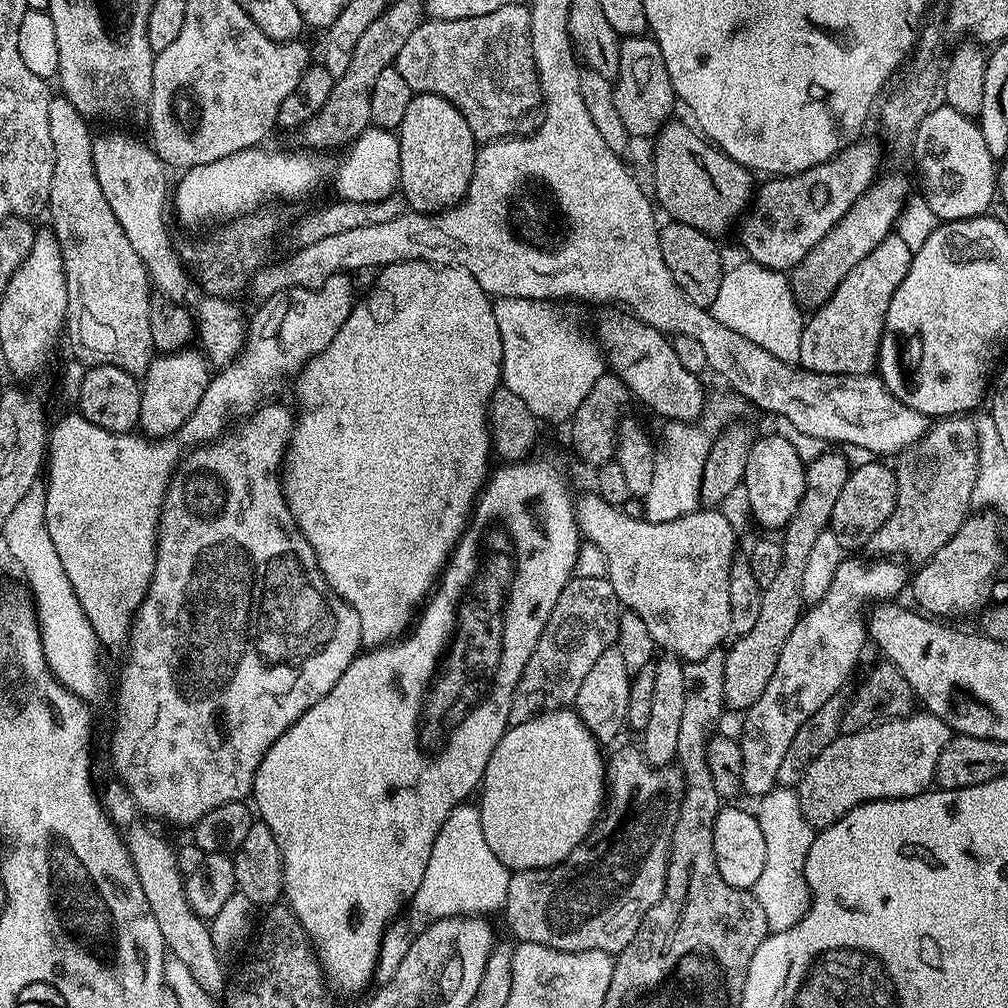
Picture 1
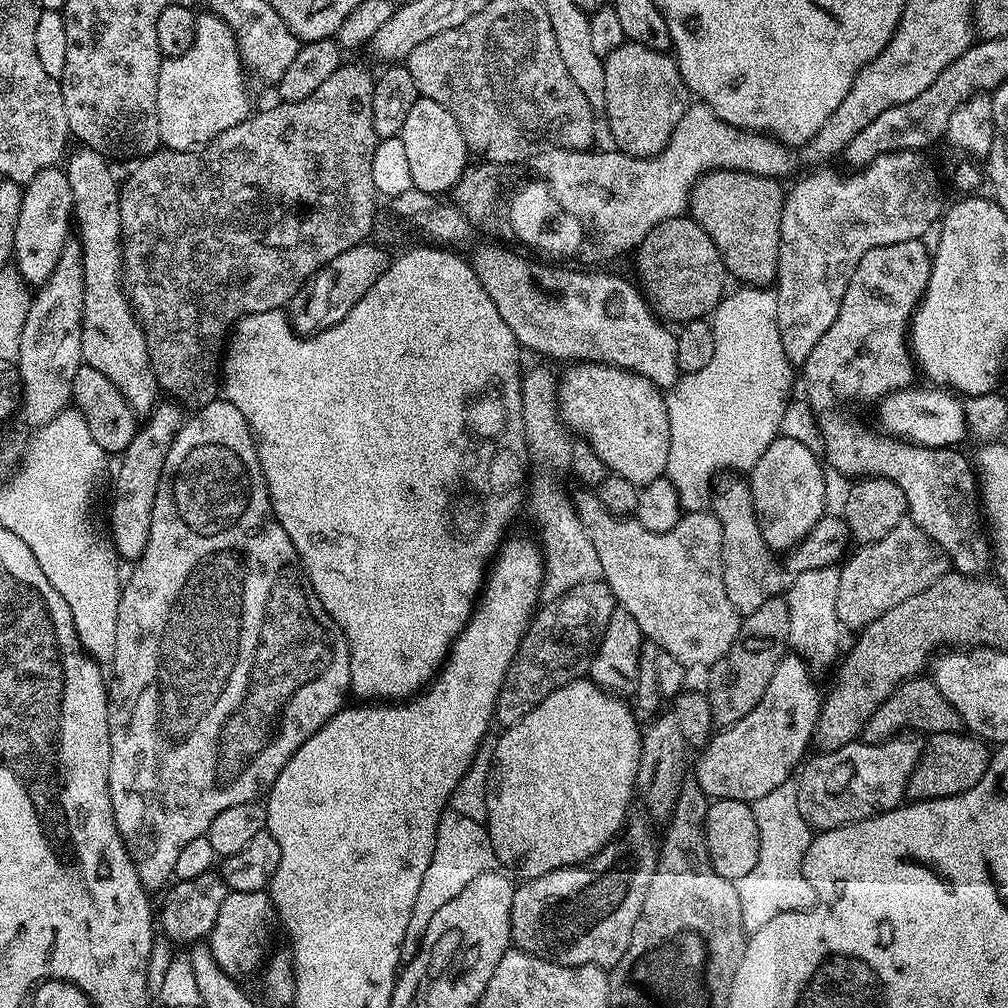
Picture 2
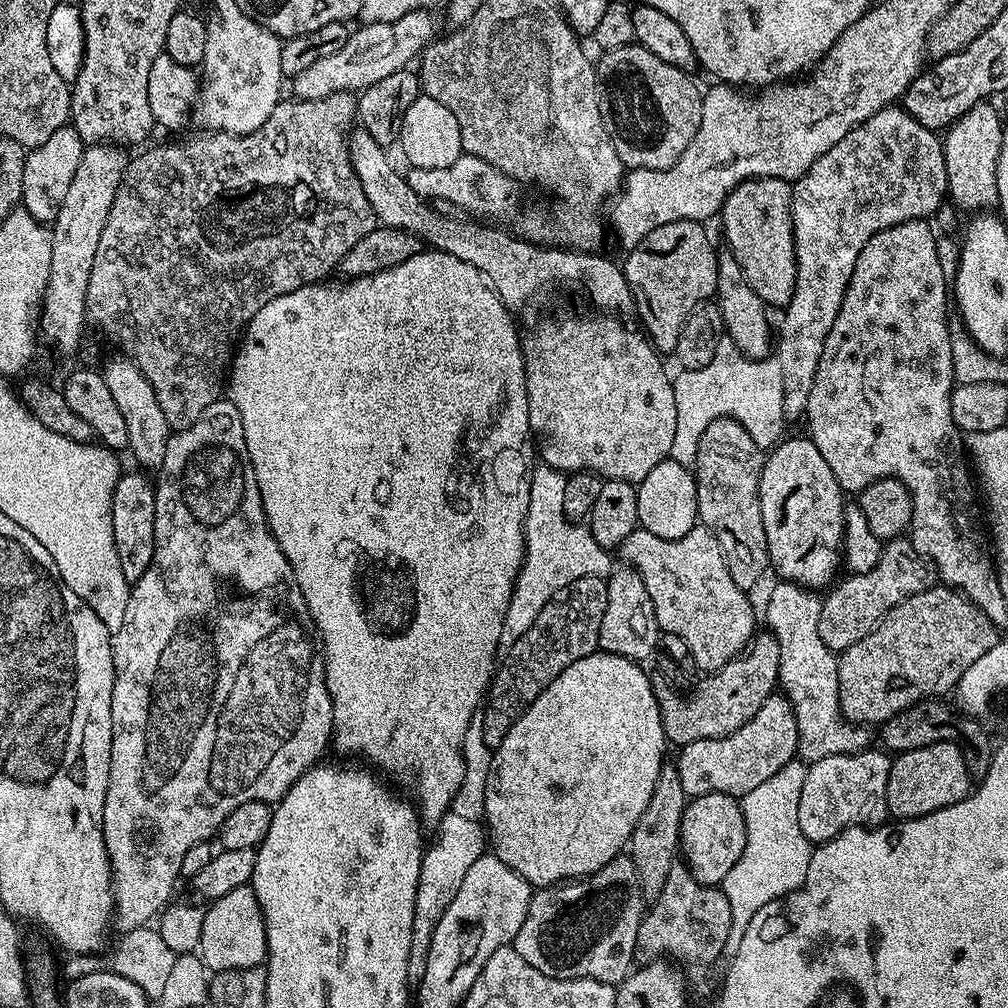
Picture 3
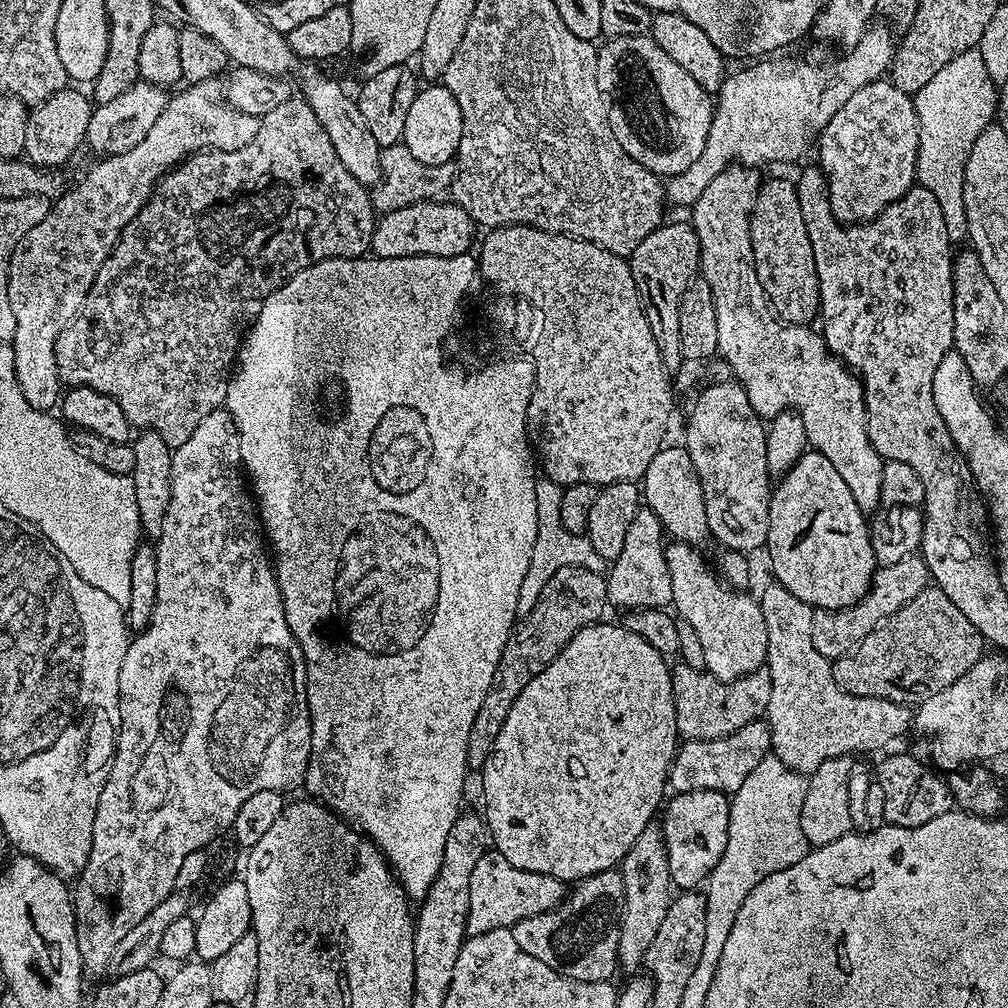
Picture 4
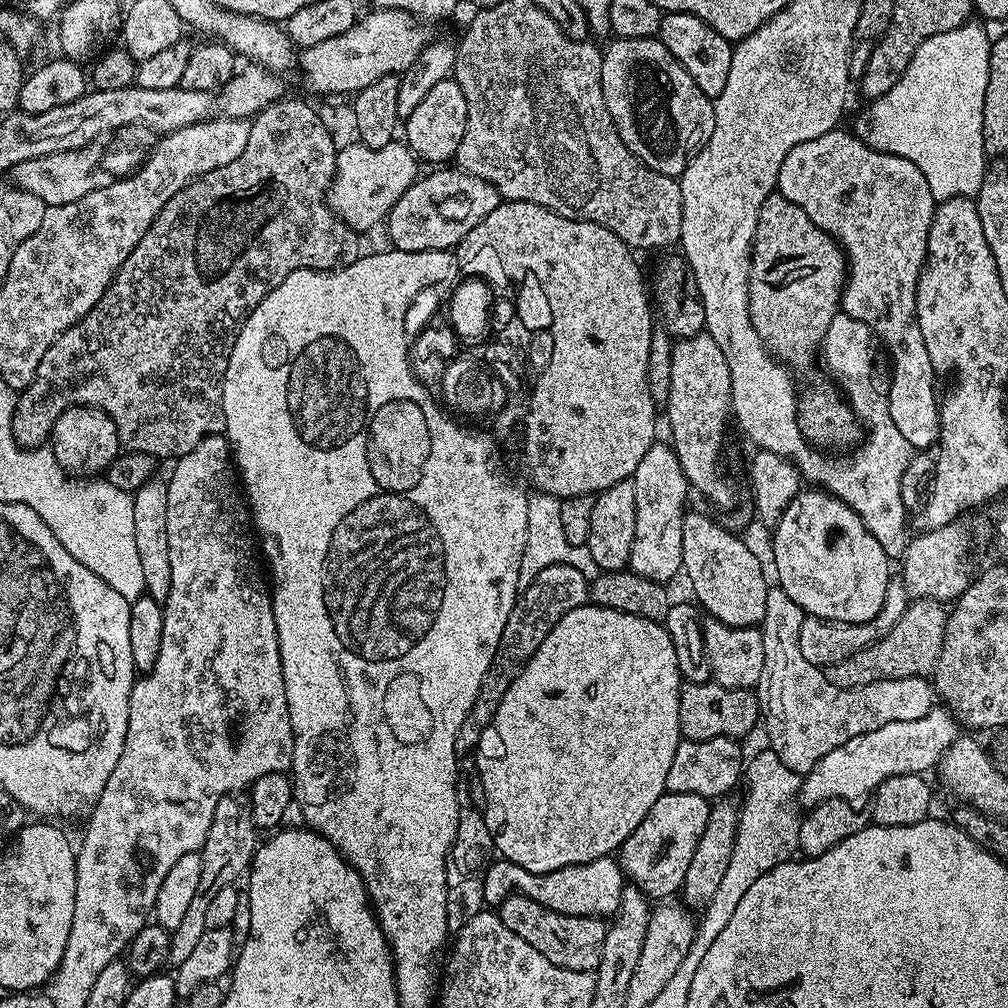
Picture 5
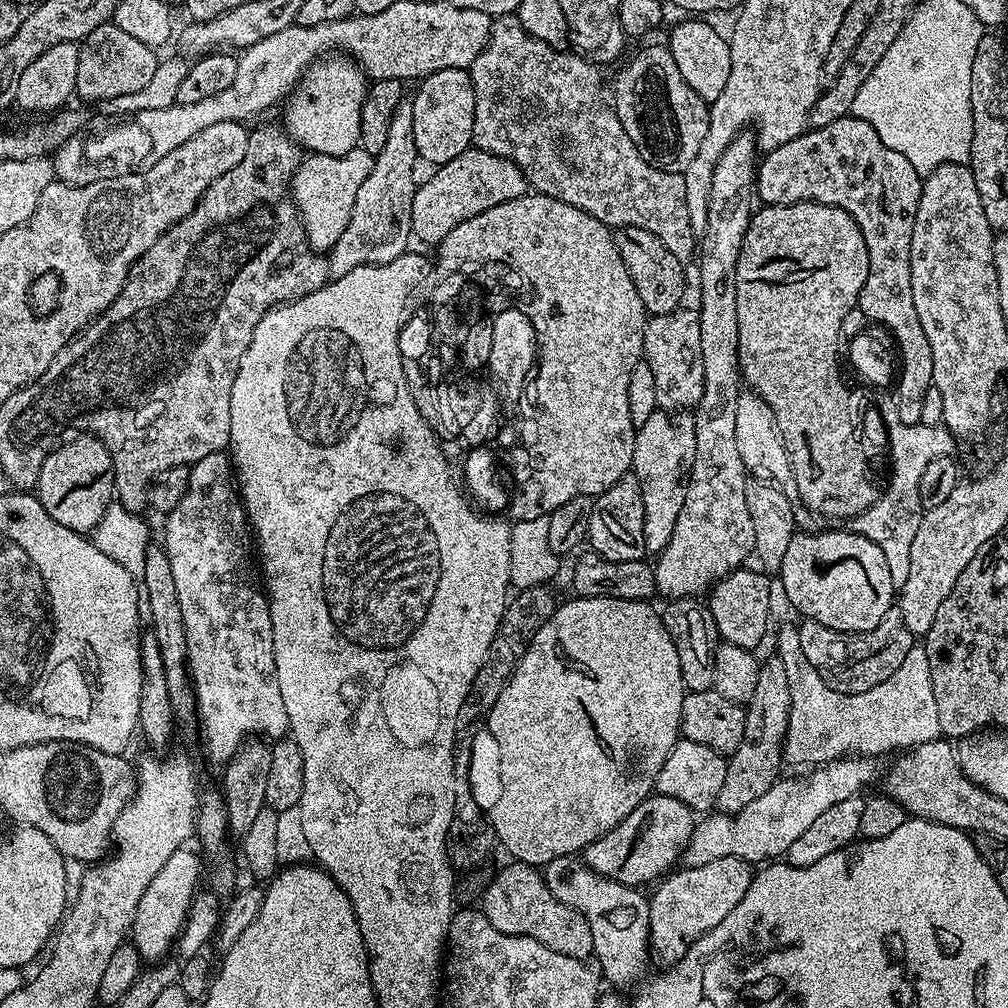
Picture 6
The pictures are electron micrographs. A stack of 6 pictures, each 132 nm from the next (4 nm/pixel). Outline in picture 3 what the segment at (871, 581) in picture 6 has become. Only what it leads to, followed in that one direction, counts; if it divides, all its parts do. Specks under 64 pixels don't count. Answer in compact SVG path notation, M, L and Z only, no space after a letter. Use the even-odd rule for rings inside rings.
M810 438L803 439L785 439L767 453L760 475L762 526L766 530L768 562L774 572L776 568L775 575L789 584L801 584L803 588L821 590L824 587L827 589L837 579L836 571L841 571L842 568L846 496L840 483L834 478L834 470L830 470L830 466L826 466L826 458L818 454L818 446L814 446Z

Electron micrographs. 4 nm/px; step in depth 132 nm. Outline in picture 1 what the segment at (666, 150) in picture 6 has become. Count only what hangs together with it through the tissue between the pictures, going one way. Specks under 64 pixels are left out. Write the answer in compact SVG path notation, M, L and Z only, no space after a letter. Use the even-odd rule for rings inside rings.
M647 35L621 39L618 74L614 78L612 89L614 107L625 123L629 137L632 138L655 137L673 115L672 104L677 103L676 94L672 91L670 74L666 70L666 62L662 58L662 50L657 46L656 41Z

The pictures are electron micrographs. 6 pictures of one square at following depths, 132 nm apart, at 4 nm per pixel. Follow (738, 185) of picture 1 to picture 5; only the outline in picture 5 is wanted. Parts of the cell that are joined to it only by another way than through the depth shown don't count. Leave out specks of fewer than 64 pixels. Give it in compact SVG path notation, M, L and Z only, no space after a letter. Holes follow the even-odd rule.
M773 194L762 202L760 213L758 214L758 226L756 227L756 237L752 239L752 265L750 266L750 278L748 279L748 297L750 298L750 322L754 330L758 332L758 338L764 347L776 360L783 362L789 369L808 368L812 363L817 363L818 353L821 351L826 330L830 330L830 322L835 318L838 309L842 304L842 293L846 283L846 257L839 244L824 232L810 219L794 202L790 202L785 196Z

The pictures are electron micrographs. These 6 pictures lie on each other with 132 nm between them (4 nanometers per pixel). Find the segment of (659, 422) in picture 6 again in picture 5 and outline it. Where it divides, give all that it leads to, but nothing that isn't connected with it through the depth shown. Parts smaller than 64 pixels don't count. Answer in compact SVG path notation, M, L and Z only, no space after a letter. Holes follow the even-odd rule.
M657 442L646 450L646 458L638 462L638 470L630 479L634 482L634 546L630 546L628 568L642 578L648 578L659 584L667 585L677 575L681 575L683 566L682 526L686 513L684 503L688 500L690 485L682 466L676 457L676 451L667 443Z

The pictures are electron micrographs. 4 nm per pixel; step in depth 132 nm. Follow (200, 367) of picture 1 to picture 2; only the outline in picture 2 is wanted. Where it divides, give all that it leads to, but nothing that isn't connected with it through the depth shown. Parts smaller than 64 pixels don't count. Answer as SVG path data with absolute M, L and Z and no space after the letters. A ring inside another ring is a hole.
M157 403L156 407L152 409L151 415L137 427L130 446L126 446L126 450L119 457L120 469L117 470L116 481L112 484L112 505L108 508L108 528L112 531L110 543L116 549L116 555L121 561L135 562L140 560L146 550L146 542L150 542L150 522L154 514L154 494L158 482L162 478L162 466L166 466L166 454L170 450L178 430L182 430L186 419L185 409L179 403L164 403Z

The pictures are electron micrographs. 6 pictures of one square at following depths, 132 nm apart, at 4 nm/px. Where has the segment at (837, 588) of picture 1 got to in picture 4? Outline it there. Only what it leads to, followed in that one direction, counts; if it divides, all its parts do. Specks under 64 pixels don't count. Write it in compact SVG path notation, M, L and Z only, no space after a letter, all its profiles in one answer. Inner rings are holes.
M763 719L750 722L750 726L742 726L734 734L726 738L713 740L684 740L676 749L676 757L672 760L672 768L668 772L668 782L673 793L690 790L718 790L731 794L750 778L754 766L769 755L772 746L772 735Z

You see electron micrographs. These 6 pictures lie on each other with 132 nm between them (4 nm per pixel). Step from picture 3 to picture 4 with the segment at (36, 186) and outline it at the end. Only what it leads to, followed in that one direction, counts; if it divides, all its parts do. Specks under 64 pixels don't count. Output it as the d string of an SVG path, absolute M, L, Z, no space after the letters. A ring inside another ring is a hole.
M66 86L61 92L55 92L49 100L29 111L23 151L28 163L37 164L39 168L60 170L65 167L63 164L79 150L80 144L82 148L94 104L89 97L88 101L82 93L75 90L80 91L75 87Z

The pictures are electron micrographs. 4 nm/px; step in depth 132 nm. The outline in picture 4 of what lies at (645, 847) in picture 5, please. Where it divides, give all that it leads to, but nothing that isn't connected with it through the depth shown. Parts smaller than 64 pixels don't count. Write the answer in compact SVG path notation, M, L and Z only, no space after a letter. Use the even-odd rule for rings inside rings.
M718 790L678 792L663 805L664 846L672 883L677 889L699 889L712 875L714 866L718 866L718 858L722 858L722 850L726 850L729 826L730 800Z

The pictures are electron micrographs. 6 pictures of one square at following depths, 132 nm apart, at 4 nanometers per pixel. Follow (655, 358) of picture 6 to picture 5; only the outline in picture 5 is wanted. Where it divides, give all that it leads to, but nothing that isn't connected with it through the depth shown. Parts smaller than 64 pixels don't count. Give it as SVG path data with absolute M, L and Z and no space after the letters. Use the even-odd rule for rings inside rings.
M704 330L694 337L677 339L672 345L670 398L666 405L668 428L672 431L670 447L676 451L689 485L712 503L728 509L733 507L736 494L724 481L720 451L724 448L724 431L728 428L731 407L730 366L726 366L718 342Z

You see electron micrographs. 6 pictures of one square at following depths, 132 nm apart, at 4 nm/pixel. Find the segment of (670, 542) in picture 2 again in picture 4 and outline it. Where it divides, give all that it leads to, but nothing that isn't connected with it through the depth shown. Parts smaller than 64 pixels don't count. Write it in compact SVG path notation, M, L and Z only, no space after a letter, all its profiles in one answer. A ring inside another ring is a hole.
M679 542L669 543L664 549L672 587L671 607L676 608L675 615L681 620L690 622L694 634L698 634L706 671L719 680L737 680L754 670L765 667L768 658L766 618L762 618L759 603L750 597L747 591L737 590L726 584L718 575L717 569L713 565L711 568L696 552L699 551L693 545Z

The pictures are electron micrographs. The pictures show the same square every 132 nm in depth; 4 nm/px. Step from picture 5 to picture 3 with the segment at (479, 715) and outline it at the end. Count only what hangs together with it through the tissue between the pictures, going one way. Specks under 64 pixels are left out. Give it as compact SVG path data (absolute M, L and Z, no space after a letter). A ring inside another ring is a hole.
M598 578L575 580L550 602L546 602L538 618L534 618L534 626L530 626L530 630L526 630L526 634L522 634L522 638L518 638L518 642L514 642L512 649L499 661L486 693L486 703L482 708L482 719L479 721L480 732L484 735L485 742L489 744L489 749L495 750L498 747L502 738L510 734L510 726L514 726L517 718L532 705L534 698L538 698L538 694L542 694L542 690L546 690L546 686L554 682L554 678L558 678L558 674L562 674L566 666L578 662L578 658L586 658L591 652L599 649L602 614L606 614L607 597L608 586L605 581Z

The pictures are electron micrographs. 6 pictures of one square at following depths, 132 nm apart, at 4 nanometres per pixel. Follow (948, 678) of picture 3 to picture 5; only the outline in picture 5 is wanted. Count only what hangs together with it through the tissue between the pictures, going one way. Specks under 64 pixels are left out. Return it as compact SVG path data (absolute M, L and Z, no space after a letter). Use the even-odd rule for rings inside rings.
M912 600L890 634L866 646L866 650L858 650L858 654L850 654L850 658L842 658L842 662L823 669L824 677L839 688L861 688L874 682L911 676L927 677L936 671L947 621L946 608L941 601Z

